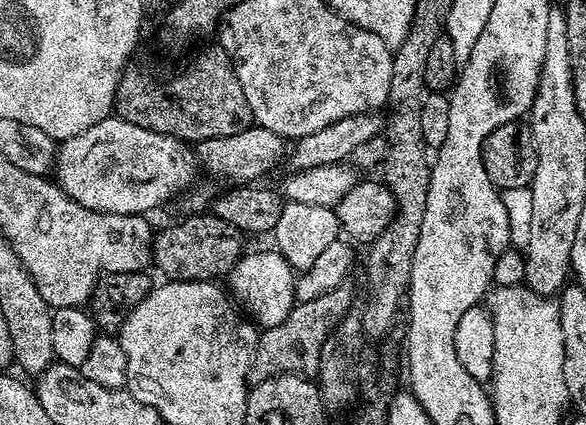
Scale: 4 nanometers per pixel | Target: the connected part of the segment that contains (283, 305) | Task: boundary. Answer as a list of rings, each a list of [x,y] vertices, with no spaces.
[[[268,249],[257,250],[254,254],[242,253],[241,259],[233,265],[227,275],[228,293],[235,299],[236,305],[261,328],[283,324],[283,320],[287,320],[295,305],[295,272],[276,249]]]

